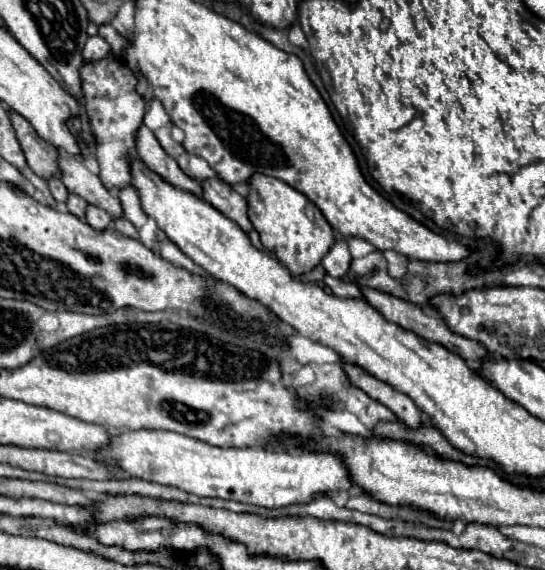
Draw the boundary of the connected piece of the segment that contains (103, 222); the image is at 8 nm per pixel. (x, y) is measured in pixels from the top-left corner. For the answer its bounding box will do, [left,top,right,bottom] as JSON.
[86,206,112,230]

